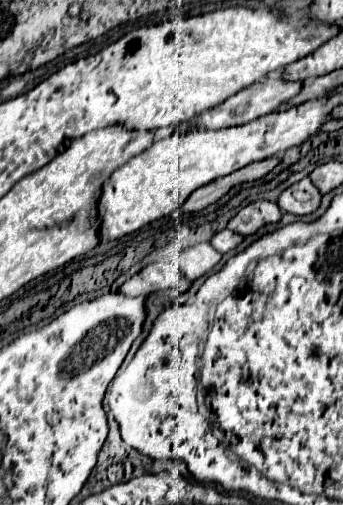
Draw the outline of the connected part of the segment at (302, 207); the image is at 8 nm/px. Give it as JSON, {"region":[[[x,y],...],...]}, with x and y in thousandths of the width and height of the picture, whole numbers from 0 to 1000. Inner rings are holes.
{"region":[[[886,352],[816,384],[810,408],[828,420],[863,424],[863,428],[892,428],[892,424],[921,420],[933,400],[939,400],[933,376],[910,364],[904,352]]]}

